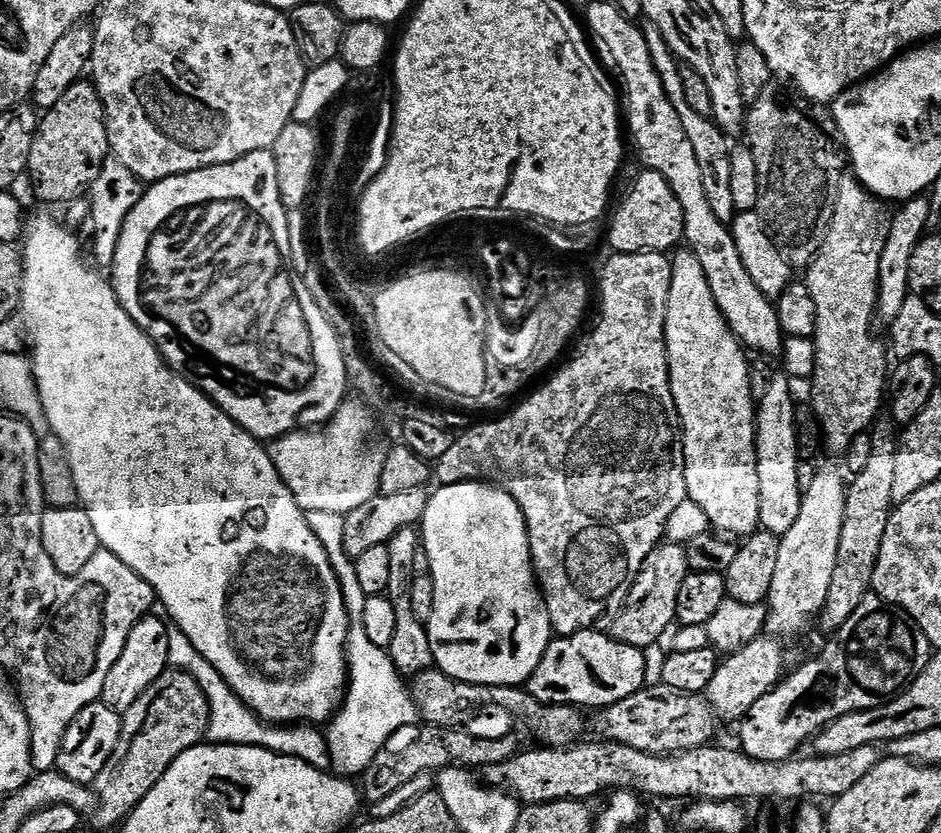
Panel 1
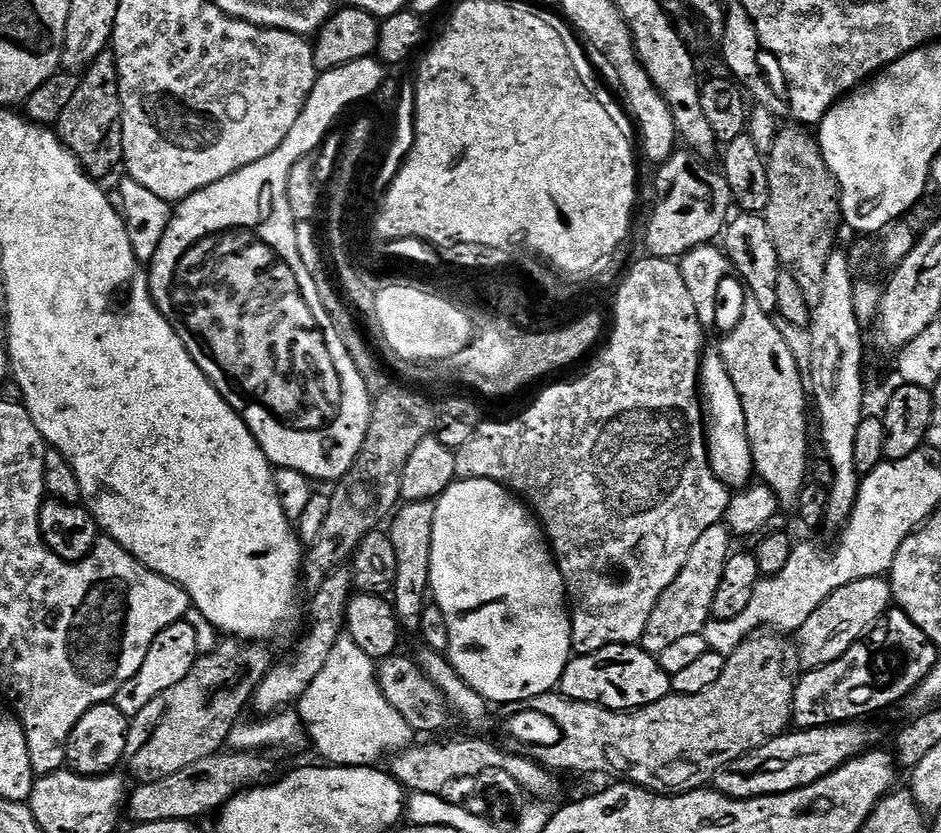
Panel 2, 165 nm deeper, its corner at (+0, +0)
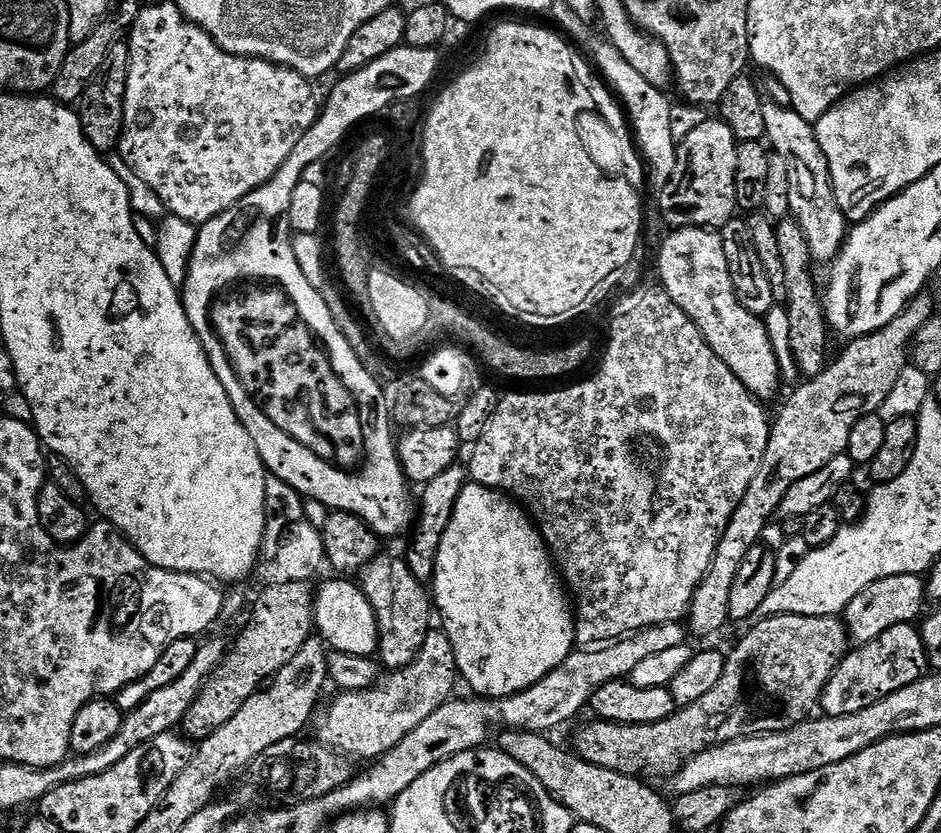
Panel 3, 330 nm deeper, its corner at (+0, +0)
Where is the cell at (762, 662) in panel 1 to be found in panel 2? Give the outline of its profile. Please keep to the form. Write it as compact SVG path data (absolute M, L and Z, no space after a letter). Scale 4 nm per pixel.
M871 576L858 582L850 582L850 586L842 586L806 618L806 622L794 634L796 648L800 651L800 660L805 669L820 668L824 664L834 662L850 650L857 642L863 641L869 631L884 619L893 607L892 585L884 576Z

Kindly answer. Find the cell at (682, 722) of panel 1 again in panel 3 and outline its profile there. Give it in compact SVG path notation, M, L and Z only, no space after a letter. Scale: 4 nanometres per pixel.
M771 616L756 620L752 626L737 642L736 649L727 653L722 678L718 686L706 694L706 698L698 698L698 702L680 708L670 718L653 724L611 724L609 720L593 719L593 724L586 725L576 736L576 755L591 764L624 772L627 776L639 777L643 774L645 777L671 778L683 764L708 748L741 740L743 736L785 732L809 719L817 711L820 695L824 693L834 670L849 651L848 630L843 619L835 616Z

